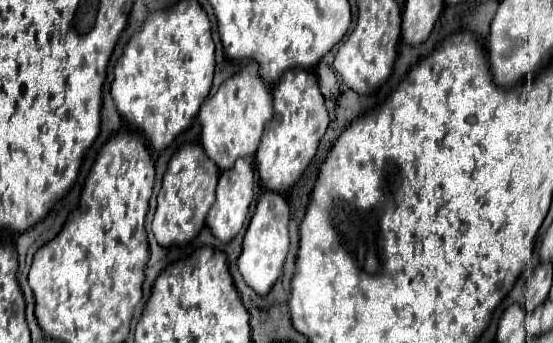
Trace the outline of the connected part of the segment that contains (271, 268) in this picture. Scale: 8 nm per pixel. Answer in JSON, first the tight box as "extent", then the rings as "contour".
{"extent":[238,191,290,295],"contour":[[[264,191],[258,197],[256,211],[250,219],[246,233],[244,233],[242,255],[238,259],[238,269],[240,269],[246,285],[252,287],[258,295],[266,295],[282,273],[282,265],[284,265],[288,245],[290,245],[288,221],[290,221],[290,209],[288,209],[288,201],[284,199],[284,195]]]}

